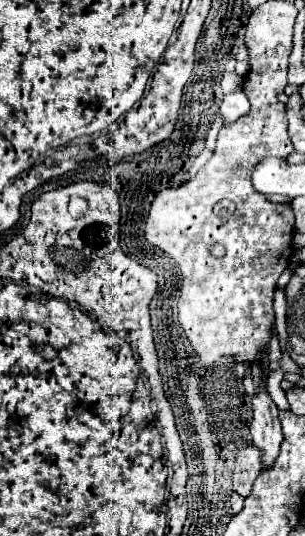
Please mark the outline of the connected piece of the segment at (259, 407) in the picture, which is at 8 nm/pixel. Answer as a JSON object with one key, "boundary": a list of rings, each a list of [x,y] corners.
{"boundary":[[[266,380],[260,384],[260,394],[254,396],[254,418],[250,424],[250,434],[254,446],[262,452],[262,470],[272,468],[280,454],[282,426],[278,422],[278,408],[266,392]]]}

